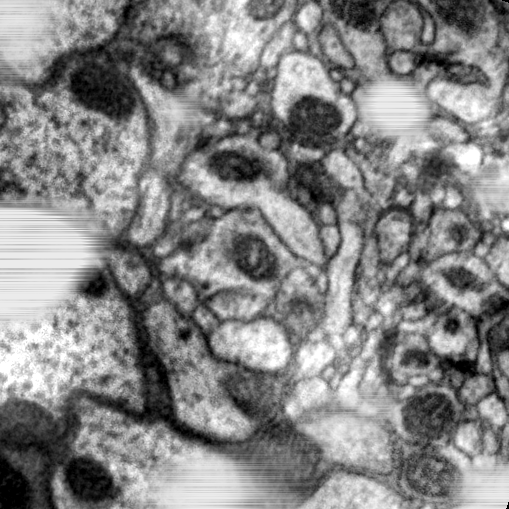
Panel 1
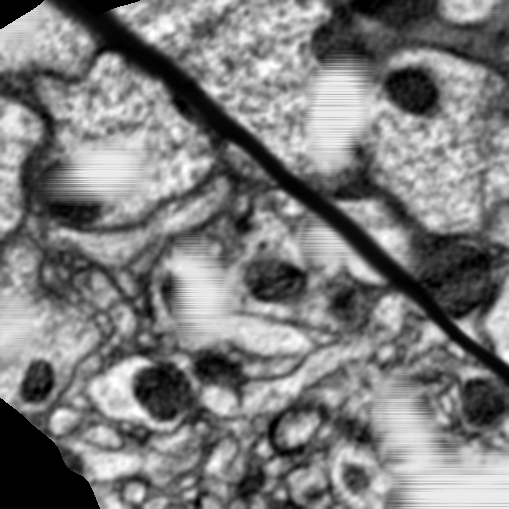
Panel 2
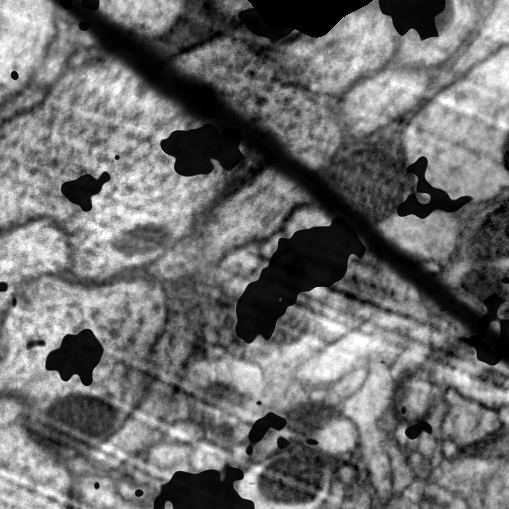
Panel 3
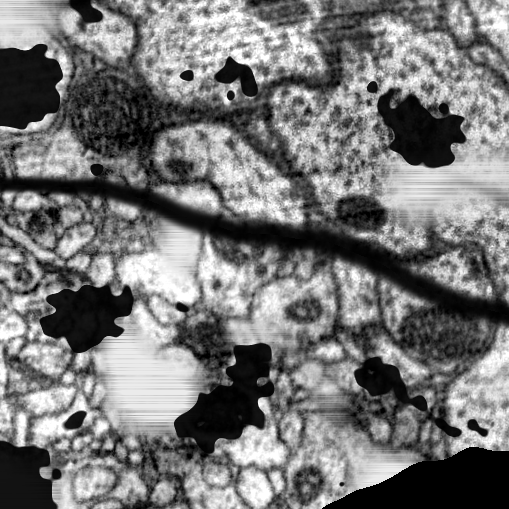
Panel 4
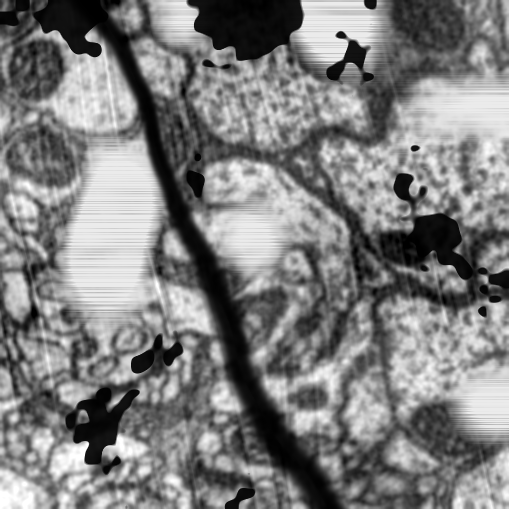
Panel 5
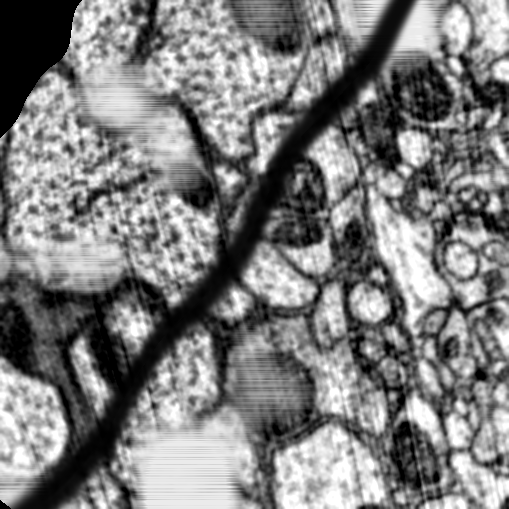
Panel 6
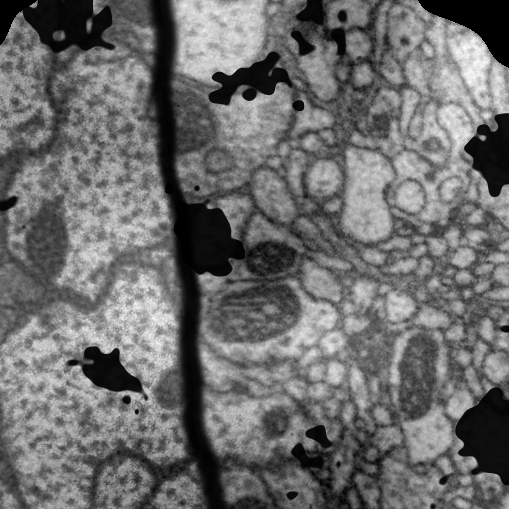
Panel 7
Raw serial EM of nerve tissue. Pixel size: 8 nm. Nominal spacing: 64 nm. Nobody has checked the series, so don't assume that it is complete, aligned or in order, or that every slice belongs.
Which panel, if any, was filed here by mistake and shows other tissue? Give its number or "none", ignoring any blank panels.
none

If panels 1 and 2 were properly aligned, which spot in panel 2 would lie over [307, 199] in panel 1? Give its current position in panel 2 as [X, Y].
[235, 359]

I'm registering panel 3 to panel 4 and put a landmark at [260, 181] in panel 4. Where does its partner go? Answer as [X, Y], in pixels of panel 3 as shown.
[244, 207]

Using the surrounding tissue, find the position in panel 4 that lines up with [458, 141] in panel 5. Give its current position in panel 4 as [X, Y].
[415, 85]

